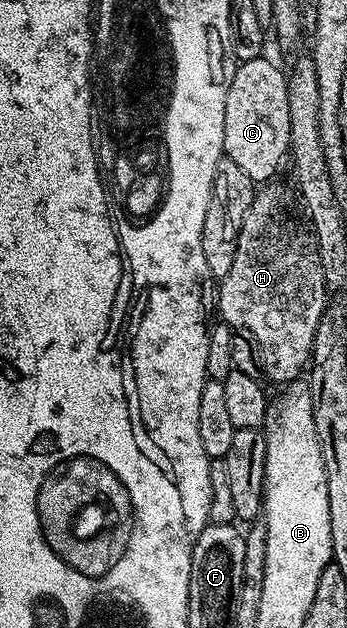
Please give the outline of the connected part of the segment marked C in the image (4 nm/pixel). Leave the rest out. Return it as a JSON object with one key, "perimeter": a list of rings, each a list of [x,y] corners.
{"perimeter":[[[263,56],[261,58],[253,58],[247,62],[238,62],[235,65],[230,75],[230,87],[228,88],[228,96],[224,100],[224,148],[223,155],[232,160],[232,164],[236,164],[255,182],[255,184],[266,184],[271,181],[270,178],[282,166],[282,158],[287,157],[290,149],[290,125],[288,124],[288,88],[286,87],[286,74],[274,62],[269,62],[269,57]]]}

